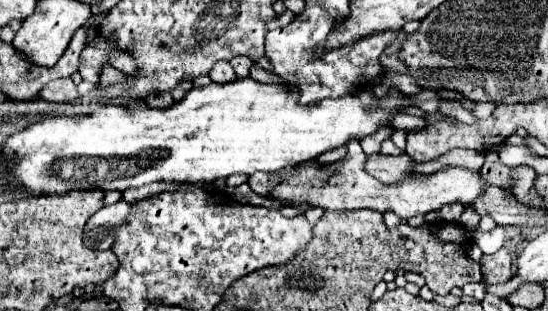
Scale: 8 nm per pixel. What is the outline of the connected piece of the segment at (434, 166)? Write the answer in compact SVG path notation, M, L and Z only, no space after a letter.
M451 149L449 153L445 153L443 157L429 161L429 163L415 162L415 171L418 173L439 173L447 167L463 167L463 169L471 169L471 171L479 171L485 163L485 153L479 151L471 151L471 149Z

